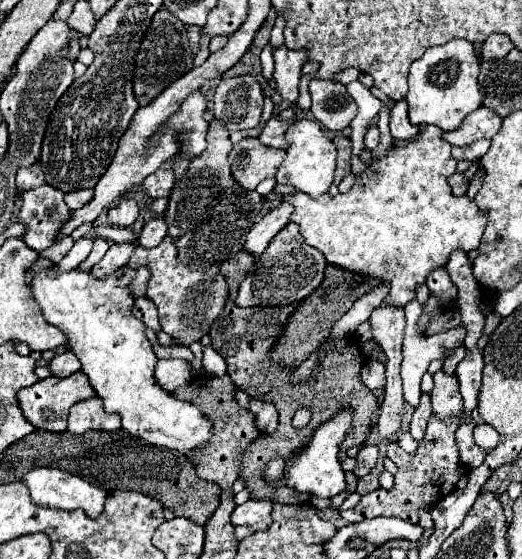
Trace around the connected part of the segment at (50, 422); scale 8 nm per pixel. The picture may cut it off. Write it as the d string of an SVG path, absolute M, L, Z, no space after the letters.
M76 372L68 378L44 378L44 380L38 380L36 384L32 384L32 386L28 386L28 388L22 388L18 392L18 406L24 414L24 418L34 428L42 428L42 430L50 430L50 432L64 432L70 406L80 402L80 400L86 400L94 394L96 392L90 386L90 382L86 380L86 374Z

